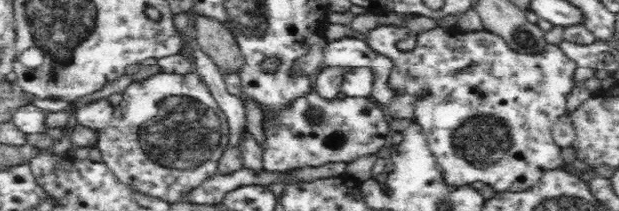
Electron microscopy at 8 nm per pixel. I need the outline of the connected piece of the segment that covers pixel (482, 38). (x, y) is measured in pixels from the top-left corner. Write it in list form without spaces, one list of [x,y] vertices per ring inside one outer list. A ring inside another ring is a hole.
[[[381,26],[368,31],[364,40],[371,53],[377,53],[380,58],[388,58],[395,63],[395,69],[387,79],[387,85],[389,86],[389,90],[391,90],[392,97],[411,95],[411,97],[415,98],[415,123],[422,127],[423,133],[428,139],[429,147],[435,156],[438,169],[441,172],[441,181],[445,184],[445,189],[448,193],[453,193],[453,191],[461,188],[467,188],[475,181],[483,181],[483,183],[491,185],[496,191],[526,192],[540,183],[545,172],[567,166],[563,162],[562,147],[556,144],[552,136],[552,127],[561,116],[565,116],[569,112],[568,99],[571,89],[575,85],[573,72],[576,69],[576,64],[569,57],[565,56],[564,50],[559,45],[549,44],[544,51],[545,53],[541,53],[541,55],[520,55],[519,53],[515,53],[500,35],[485,29],[476,32],[460,32],[437,26],[428,31],[417,33],[414,49],[408,51],[399,50],[397,43],[407,39],[409,33],[411,33],[411,29],[407,28],[407,26]]]

